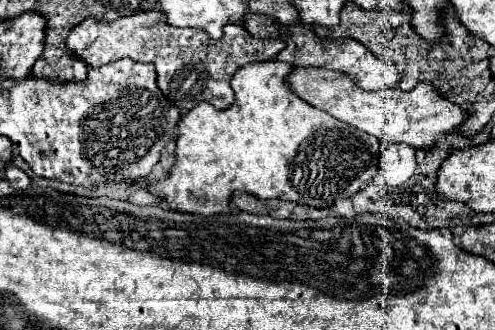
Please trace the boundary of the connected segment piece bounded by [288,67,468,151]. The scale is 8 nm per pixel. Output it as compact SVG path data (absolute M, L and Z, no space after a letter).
M296 67L288 77L288 83L292 91L296 91L310 105L378 137L382 143L408 143L416 149L430 151L436 145L436 135L452 133L468 119L464 109L442 97L430 83L418 83L412 91L402 91L398 87L364 91L346 73L324 67Z

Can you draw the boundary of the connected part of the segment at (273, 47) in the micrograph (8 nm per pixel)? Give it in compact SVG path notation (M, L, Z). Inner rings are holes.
M152 9L116 21L88 17L70 31L66 47L70 47L70 53L86 59L88 67L102 67L122 57L140 63L154 63L160 91L178 105L184 115L200 101L208 101L218 109L228 109L234 103L234 91L230 87L232 75L246 63L274 59L284 43L280 39L252 37L242 24L227 25L220 41L214 41L204 29L172 27L162 11Z

